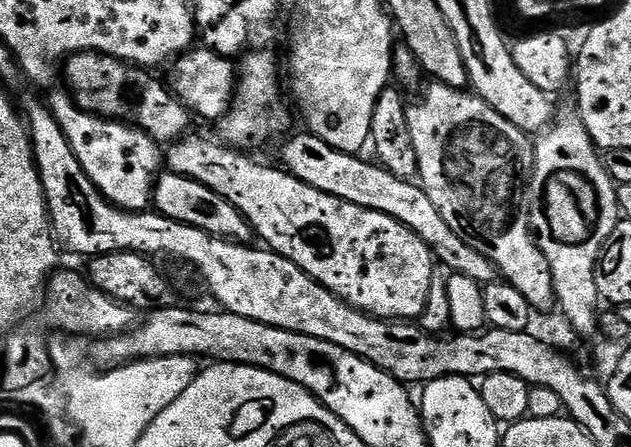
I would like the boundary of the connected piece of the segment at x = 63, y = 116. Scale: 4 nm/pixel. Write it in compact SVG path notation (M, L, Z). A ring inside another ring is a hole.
M62 90L46 96L45 102L57 125L61 125L61 133L65 133L65 141L69 141L89 181L97 185L100 193L114 207L123 211L148 210L153 203L156 178L165 163L160 144L138 125L117 119L103 119L99 115L82 111L75 103L70 90Z

